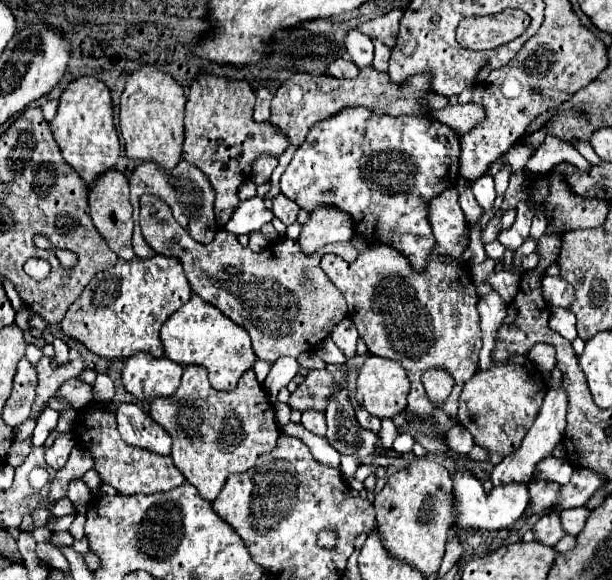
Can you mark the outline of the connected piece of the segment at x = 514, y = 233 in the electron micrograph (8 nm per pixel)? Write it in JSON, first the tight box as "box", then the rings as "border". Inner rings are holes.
{"box":[498,201,534,251],"border":[[[522,201],[522,203],[518,203],[516,213],[518,213],[518,215],[516,215],[514,225],[512,225],[510,229],[504,229],[504,231],[498,235],[498,241],[500,241],[506,249],[512,249],[512,251],[516,251],[516,249],[524,243],[524,239],[528,237],[528,233],[530,233],[530,223],[532,223],[532,217],[534,217],[534,209],[532,209],[530,201]]]}

